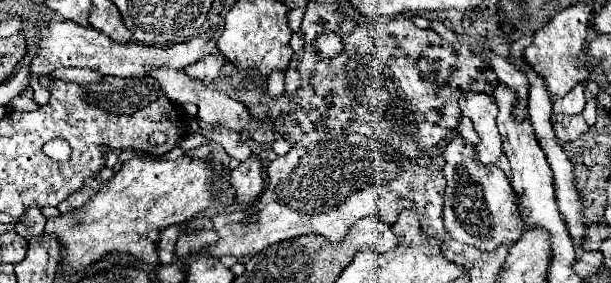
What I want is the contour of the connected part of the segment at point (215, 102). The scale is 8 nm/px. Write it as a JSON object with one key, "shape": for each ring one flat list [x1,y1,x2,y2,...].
{"shape":[[156,70,156,74,150,74,152,78,156,78,160,84,162,84,162,90,164,94,172,100,172,102,178,102,178,104,184,104,184,102,192,102,198,106,198,112,200,112,200,118,206,120,208,124,224,124,224,126,230,126,232,130,236,132,242,132,242,130,250,130,252,132,252,140,256,140,258,144,272,144,276,138,272,134,272,130,268,130,268,122,254,122,248,114,248,110,244,108,244,104,240,104,238,100,230,98,228,94,224,92,218,92,198,80,192,80,188,78,182,70]]}

